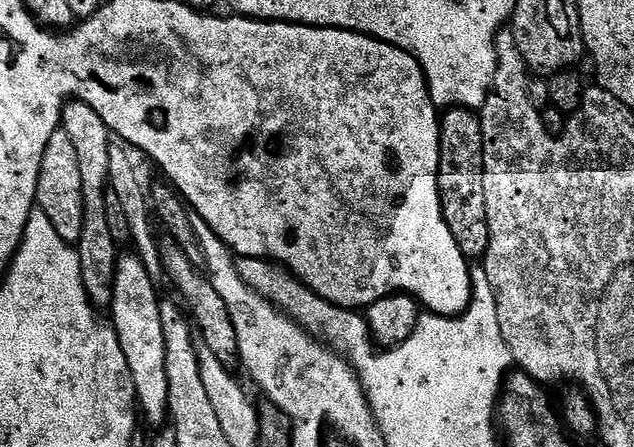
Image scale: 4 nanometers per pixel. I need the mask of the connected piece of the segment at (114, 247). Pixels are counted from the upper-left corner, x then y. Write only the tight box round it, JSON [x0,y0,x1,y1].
[61,100,119,310]

